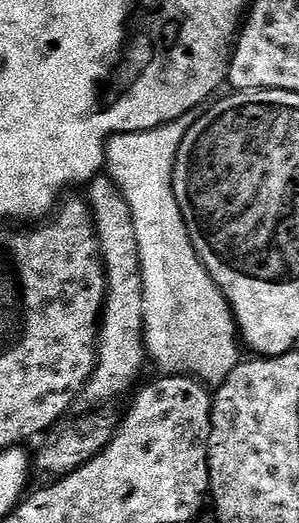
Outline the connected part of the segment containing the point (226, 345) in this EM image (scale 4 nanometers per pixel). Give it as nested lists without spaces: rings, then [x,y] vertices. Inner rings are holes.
[[[208,104],[197,105],[179,119],[158,128],[114,133],[106,141],[104,168],[119,187],[123,199],[127,199],[135,223],[143,275],[144,342],[148,360],[154,361],[162,374],[194,377],[206,386],[216,387],[224,383],[231,371],[235,371],[243,357],[237,320],[221,294],[221,288],[211,279],[191,243],[173,186],[178,149],[187,131],[208,110]]]

